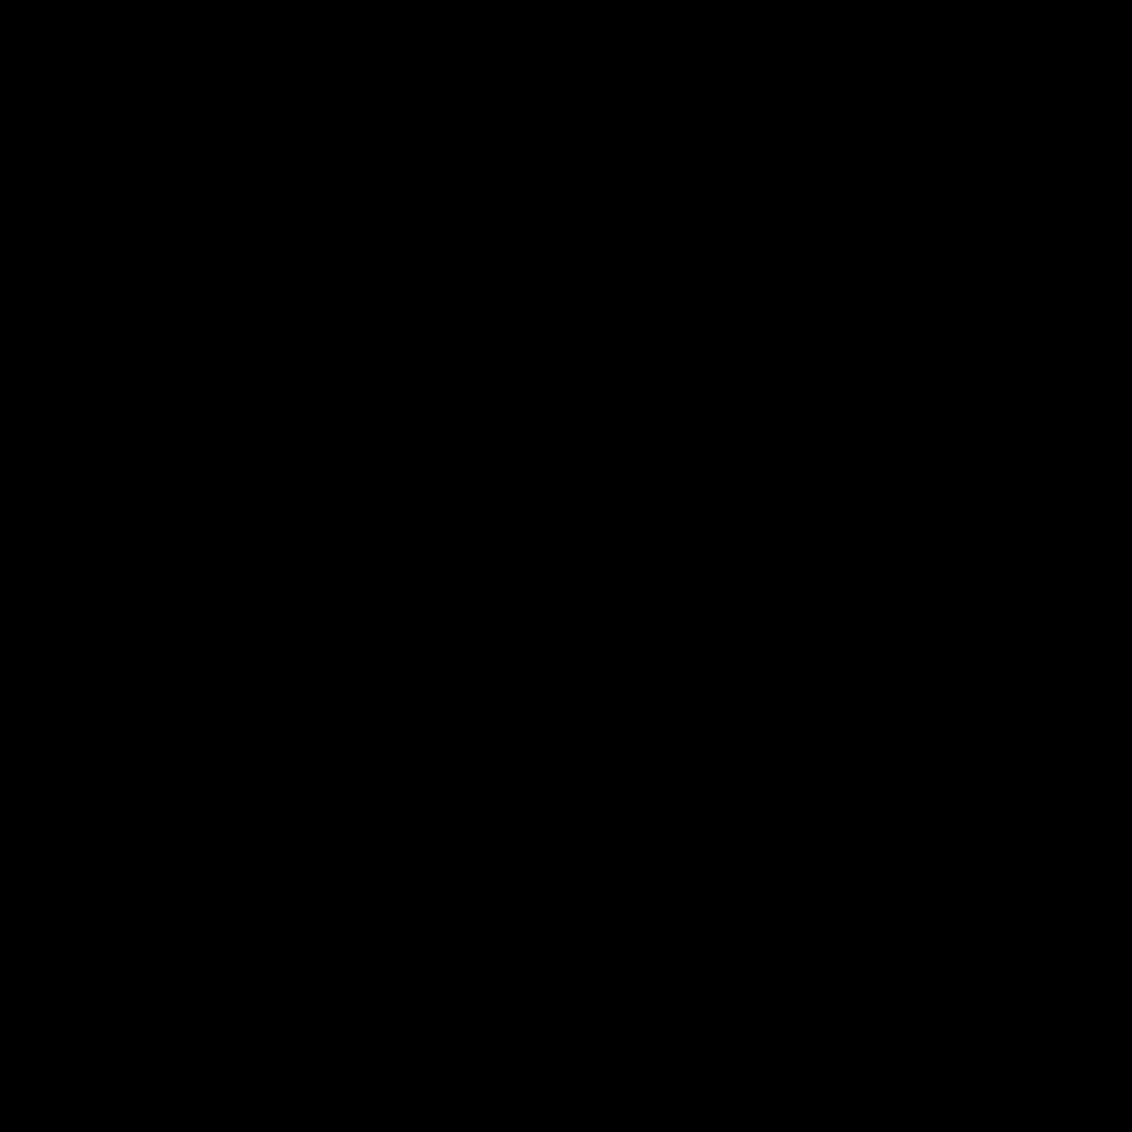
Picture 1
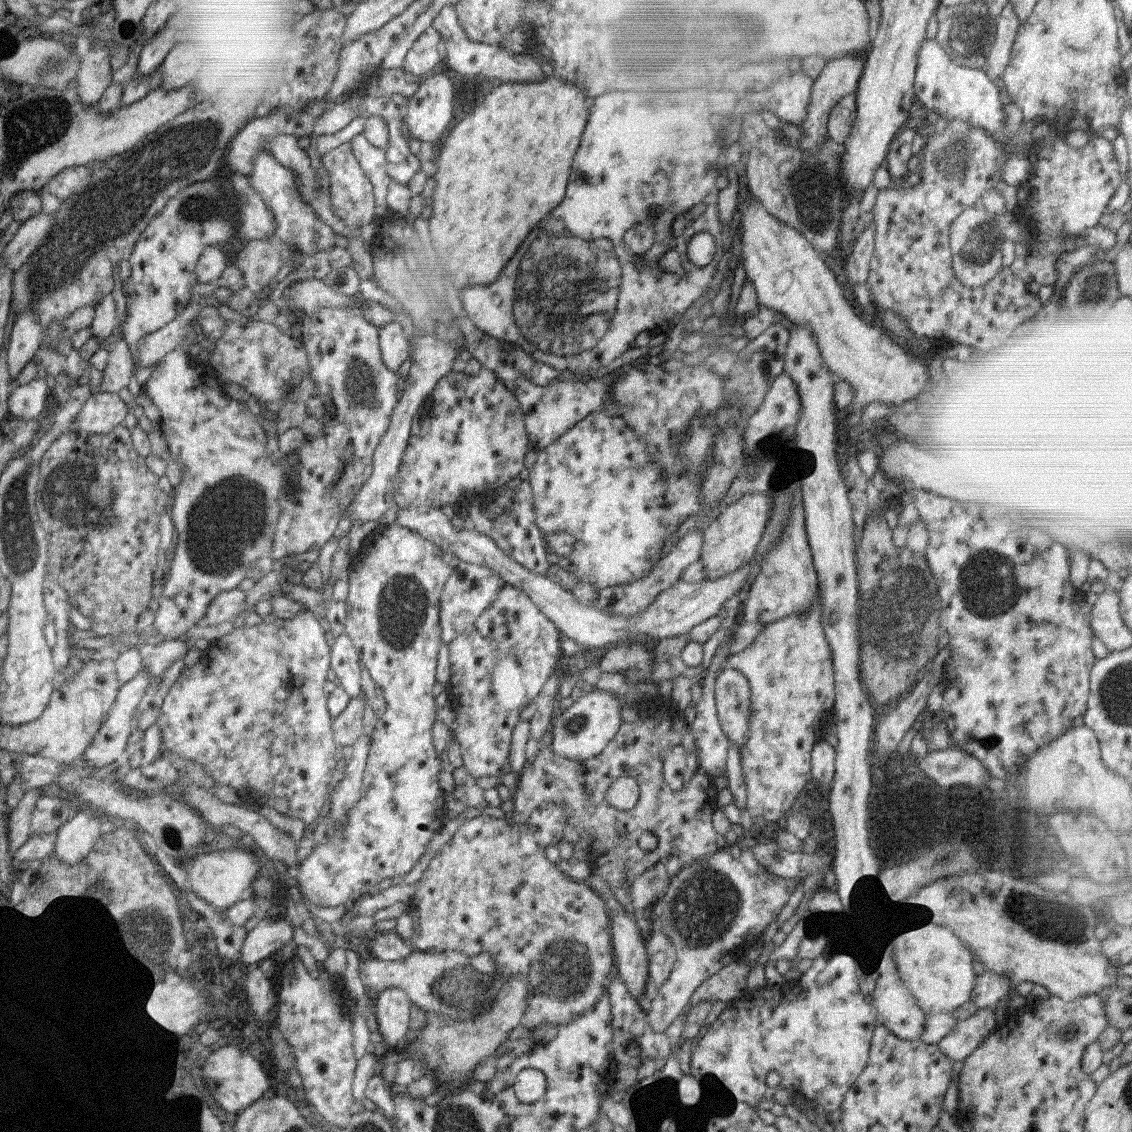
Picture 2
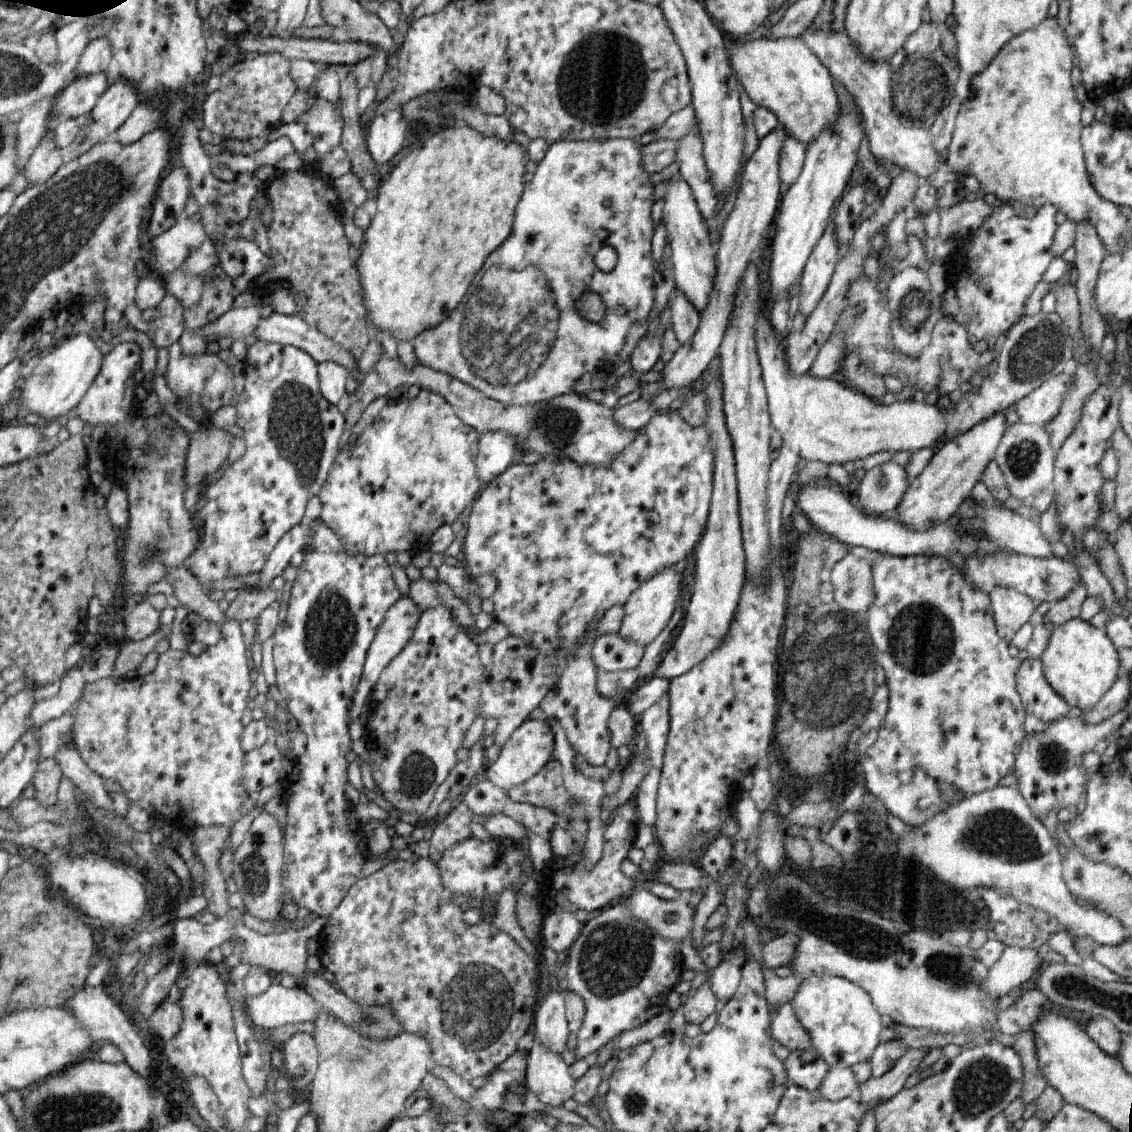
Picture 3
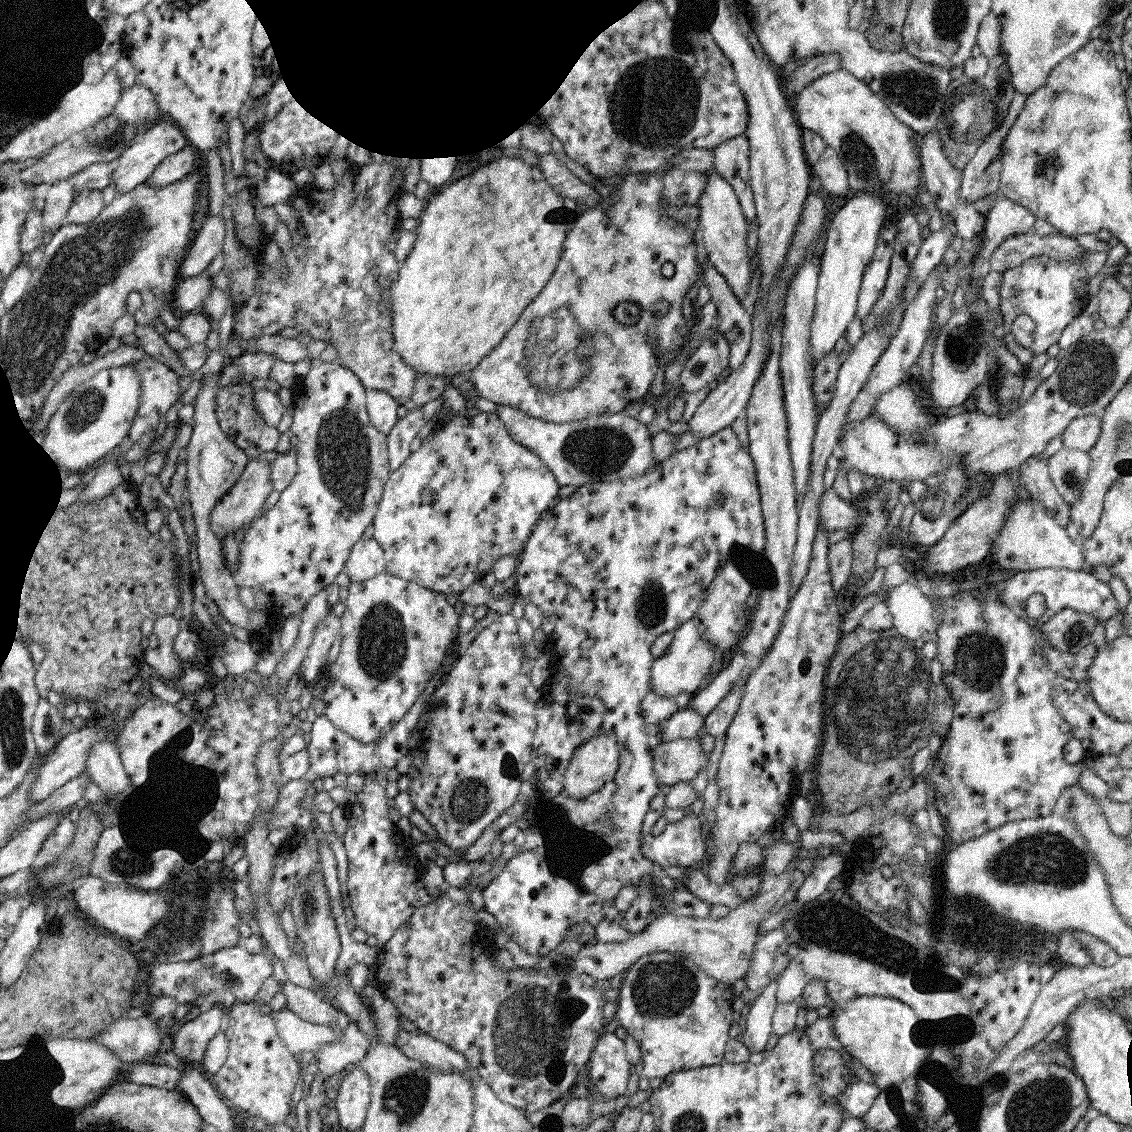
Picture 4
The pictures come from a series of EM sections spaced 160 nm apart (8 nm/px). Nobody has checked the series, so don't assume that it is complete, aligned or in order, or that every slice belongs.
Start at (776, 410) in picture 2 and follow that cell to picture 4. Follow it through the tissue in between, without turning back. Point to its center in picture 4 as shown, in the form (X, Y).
(612, 567)

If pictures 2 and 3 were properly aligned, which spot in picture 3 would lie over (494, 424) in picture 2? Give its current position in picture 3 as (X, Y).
(440, 460)

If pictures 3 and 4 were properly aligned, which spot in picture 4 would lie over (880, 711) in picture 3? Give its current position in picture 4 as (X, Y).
(943, 736)

